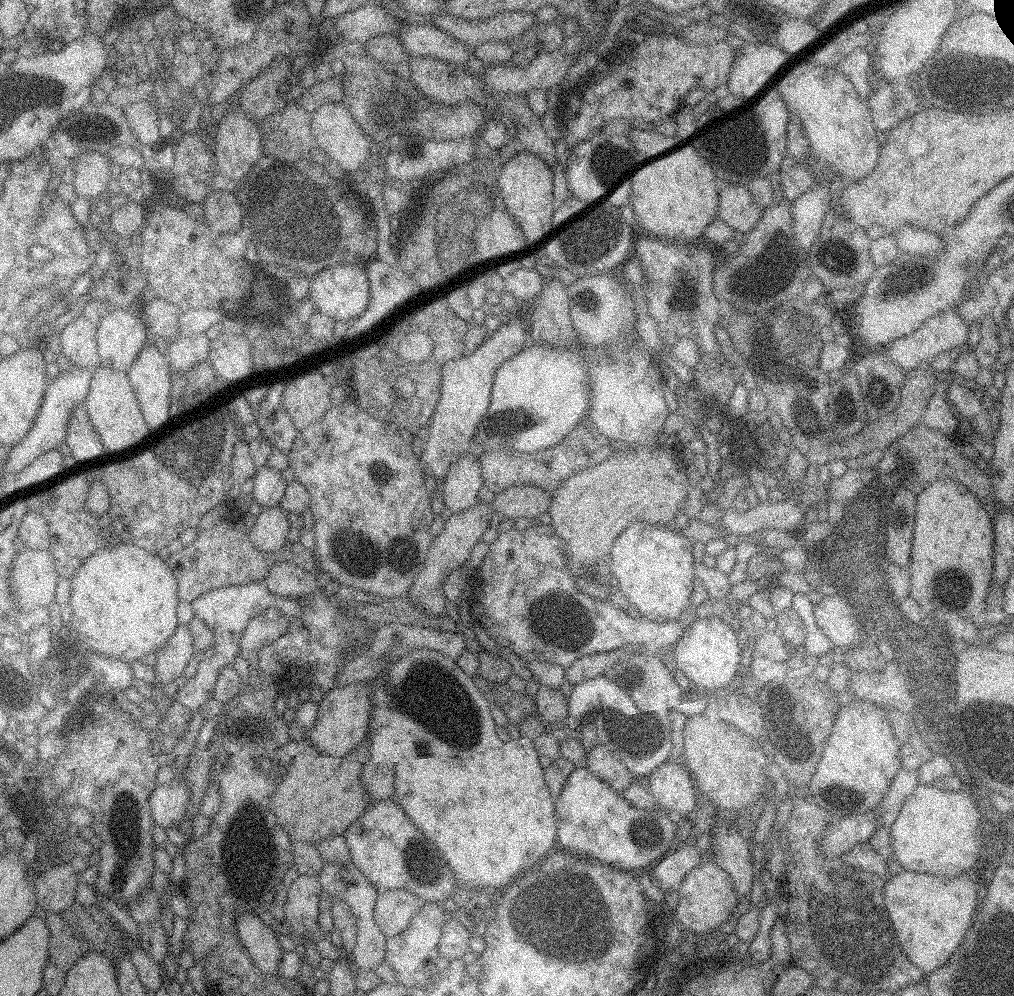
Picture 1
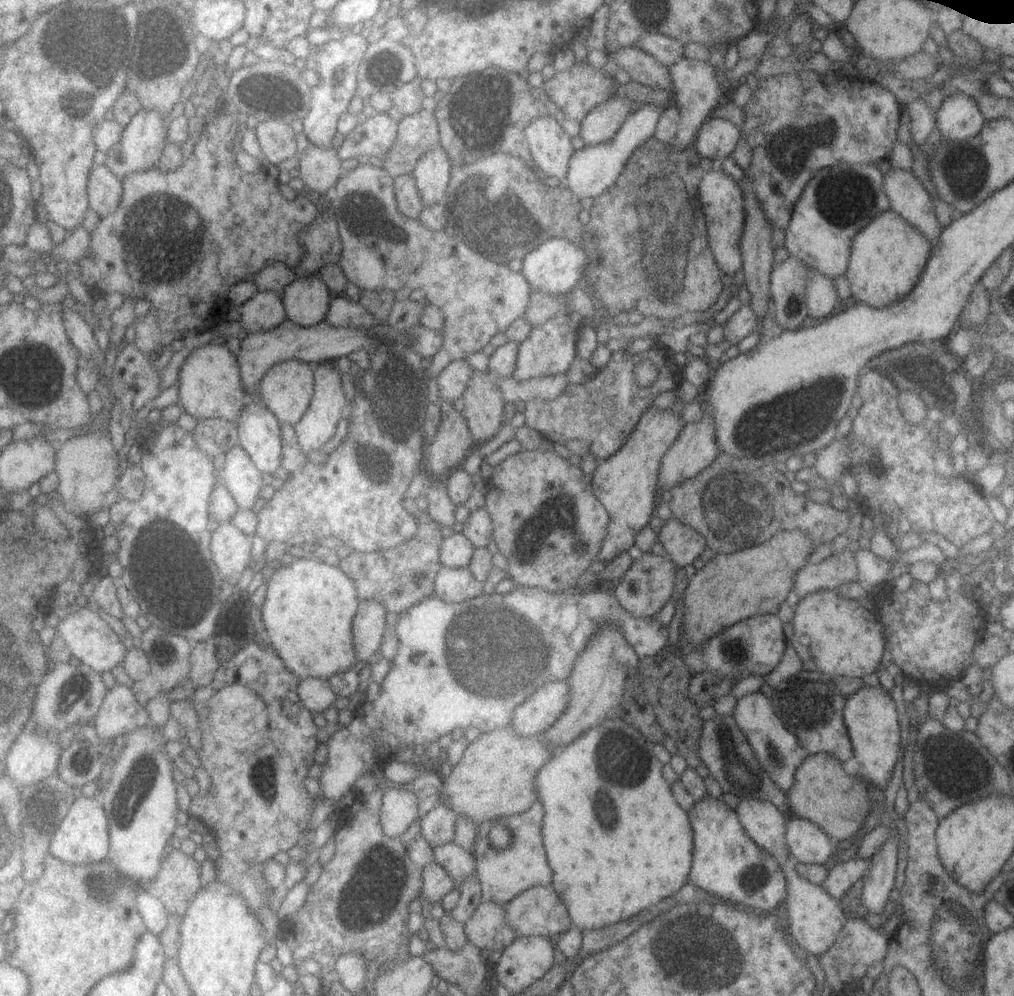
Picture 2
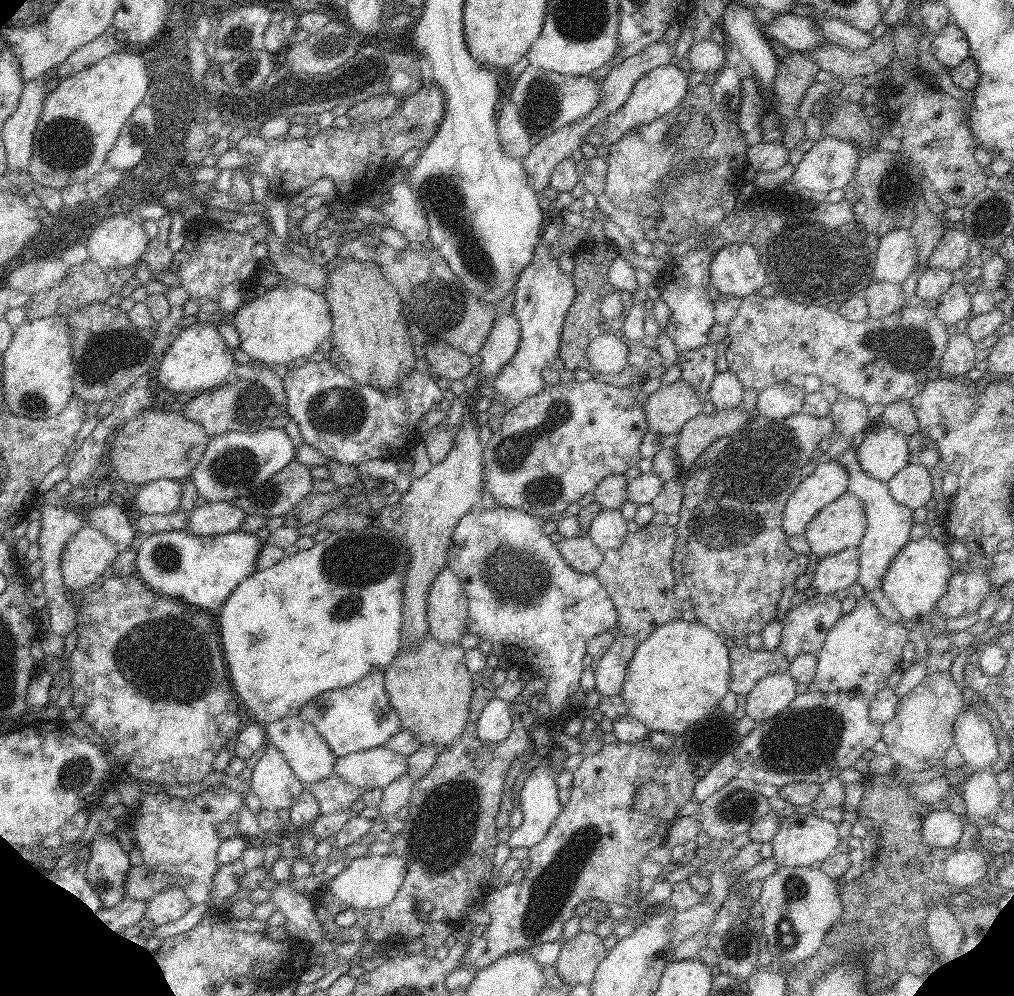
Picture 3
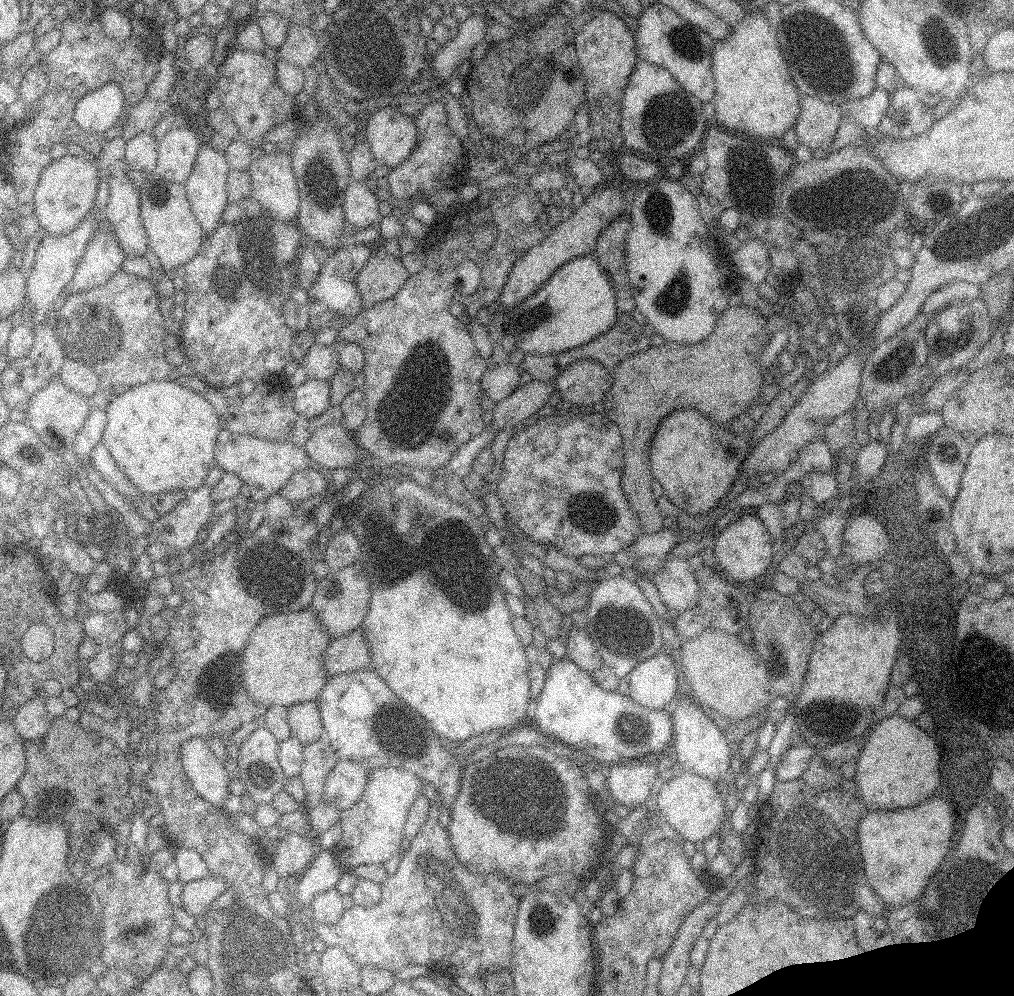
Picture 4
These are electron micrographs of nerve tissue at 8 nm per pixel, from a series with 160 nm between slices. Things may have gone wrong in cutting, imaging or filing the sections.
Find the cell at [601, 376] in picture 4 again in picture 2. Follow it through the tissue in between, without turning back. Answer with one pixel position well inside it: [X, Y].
[683, 544]

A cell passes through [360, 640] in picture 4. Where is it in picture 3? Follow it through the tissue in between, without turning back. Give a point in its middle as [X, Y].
[425, 518]

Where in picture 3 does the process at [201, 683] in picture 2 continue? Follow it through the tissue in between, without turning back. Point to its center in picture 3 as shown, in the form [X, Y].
[726, 766]

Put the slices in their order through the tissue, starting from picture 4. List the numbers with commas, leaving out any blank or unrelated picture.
4, 1, 3, 2

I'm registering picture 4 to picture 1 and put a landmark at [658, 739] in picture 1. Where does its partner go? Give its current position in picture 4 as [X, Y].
[648, 636]

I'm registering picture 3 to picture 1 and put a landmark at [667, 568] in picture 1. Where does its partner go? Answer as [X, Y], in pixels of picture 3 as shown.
[289, 311]

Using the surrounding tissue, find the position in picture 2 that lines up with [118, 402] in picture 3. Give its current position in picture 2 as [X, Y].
[897, 796]

